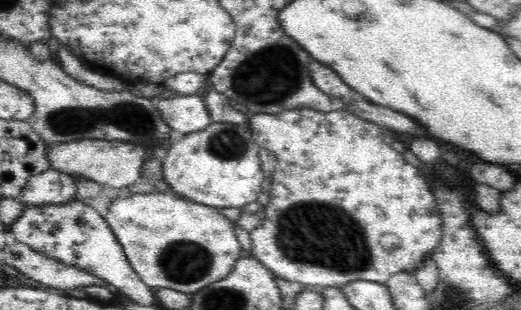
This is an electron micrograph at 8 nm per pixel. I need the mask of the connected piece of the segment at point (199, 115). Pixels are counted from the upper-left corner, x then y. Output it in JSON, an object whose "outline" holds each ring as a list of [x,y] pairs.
{"outline":[[[177,96],[159,99],[155,106],[175,136],[207,128],[212,123],[209,110],[201,96]]]}

